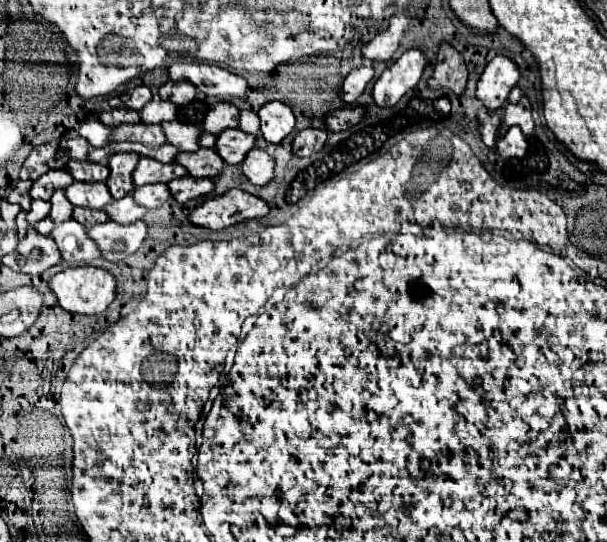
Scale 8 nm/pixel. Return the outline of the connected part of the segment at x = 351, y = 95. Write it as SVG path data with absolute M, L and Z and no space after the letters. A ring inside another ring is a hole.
M362 65L362 67L358 67L358 69L352 69L352 71L348 73L348 77L344 79L342 99L344 99L346 103L354 103L354 101L362 95L362 91L366 89L366 85L368 85L368 81L370 81L372 77L374 77L374 69L372 69L372 67Z

